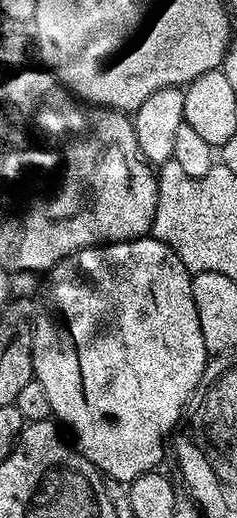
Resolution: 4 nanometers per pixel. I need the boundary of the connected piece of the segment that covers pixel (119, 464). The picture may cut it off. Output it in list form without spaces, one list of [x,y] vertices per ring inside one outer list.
[[[152,238],[124,240],[121,244],[84,248],[64,261],[64,268],[65,273],[49,288],[49,304],[53,307],[53,312],[45,312],[42,316],[40,313],[33,325],[33,374],[35,379],[43,382],[47,399],[51,401],[53,416],[62,425],[65,423],[70,434],[77,439],[77,451],[96,466],[102,477],[113,482],[128,482],[139,478],[139,474],[154,471],[160,465],[157,463],[165,456],[165,444],[167,448],[167,441],[174,435],[189,397],[199,386],[205,366],[211,359],[211,354],[205,349],[203,342],[203,330],[199,330],[199,310],[195,310],[195,298],[191,294],[193,276],[163,241]]]

